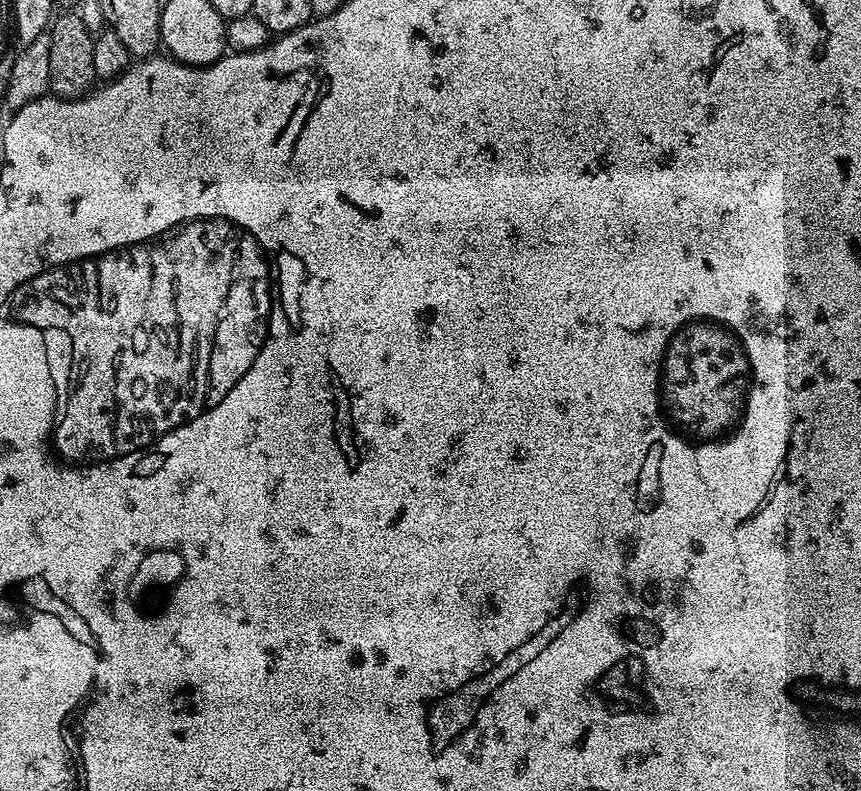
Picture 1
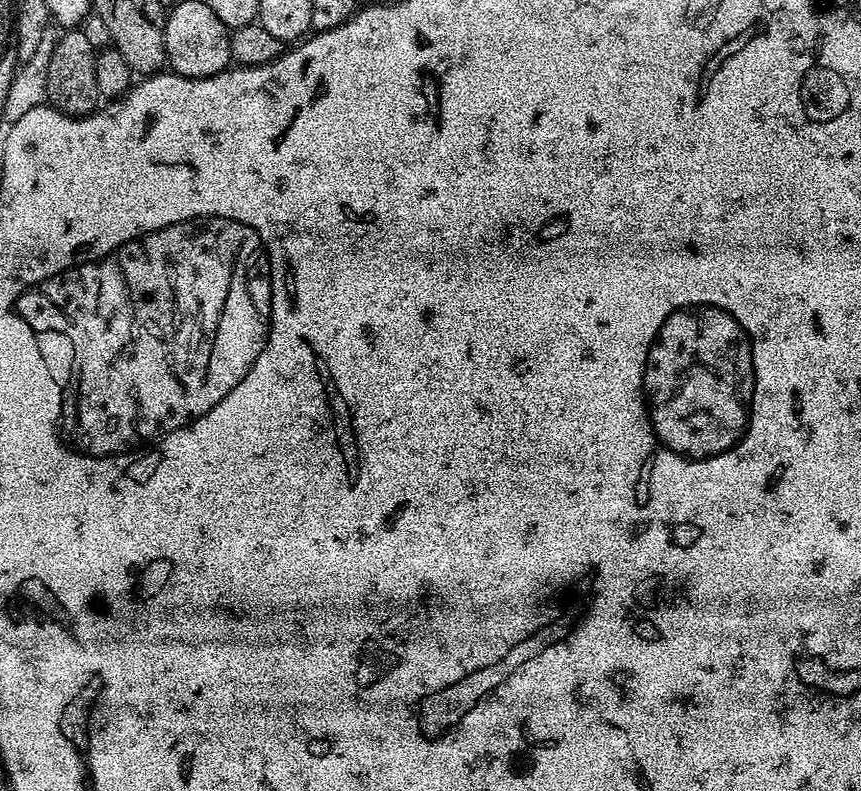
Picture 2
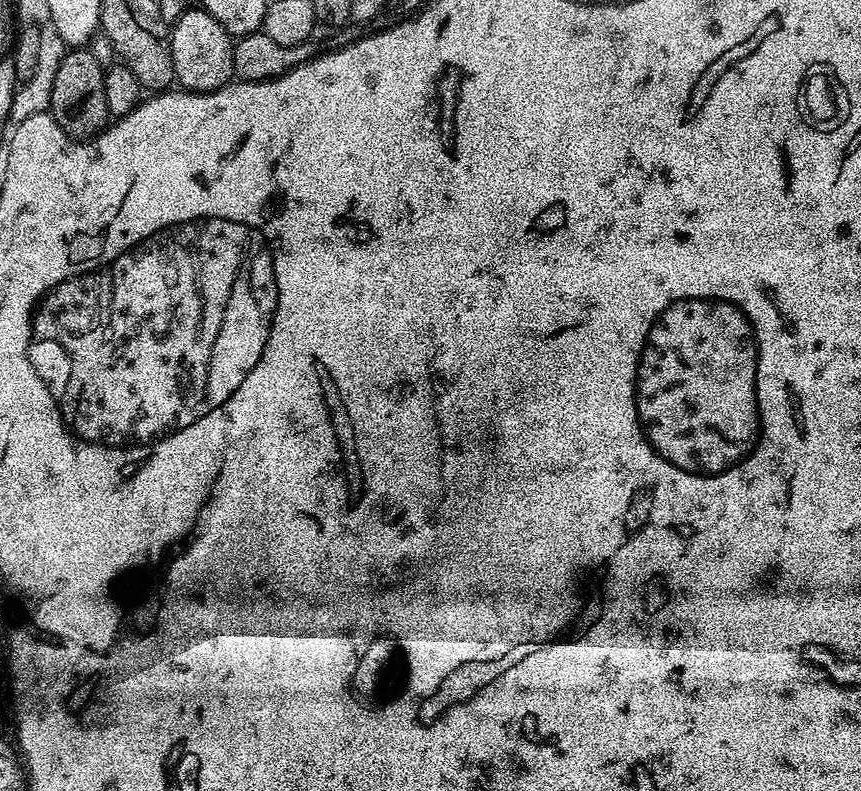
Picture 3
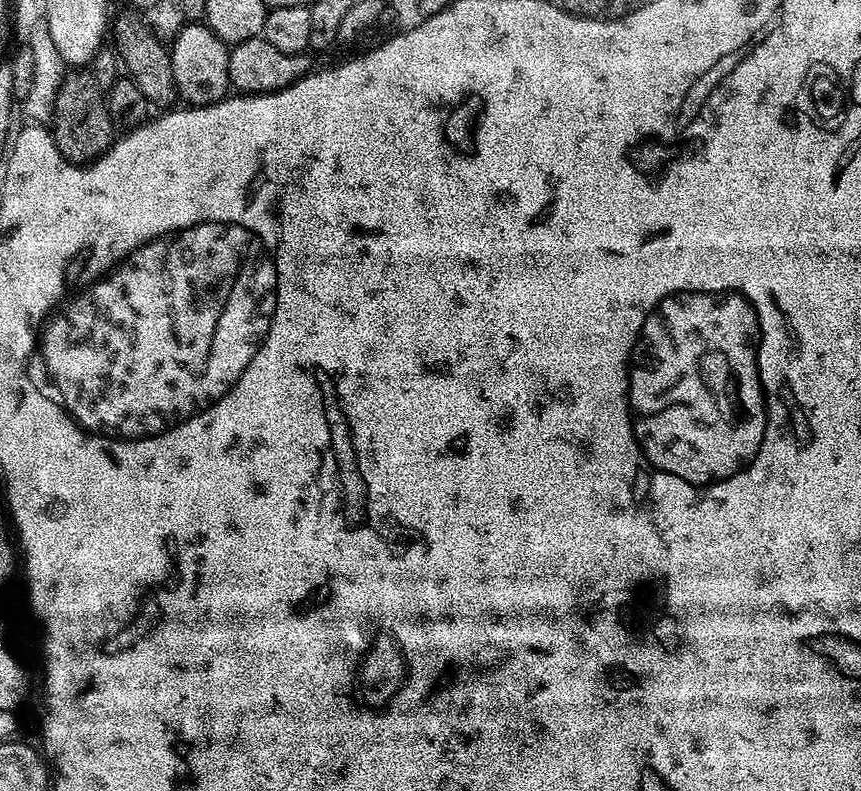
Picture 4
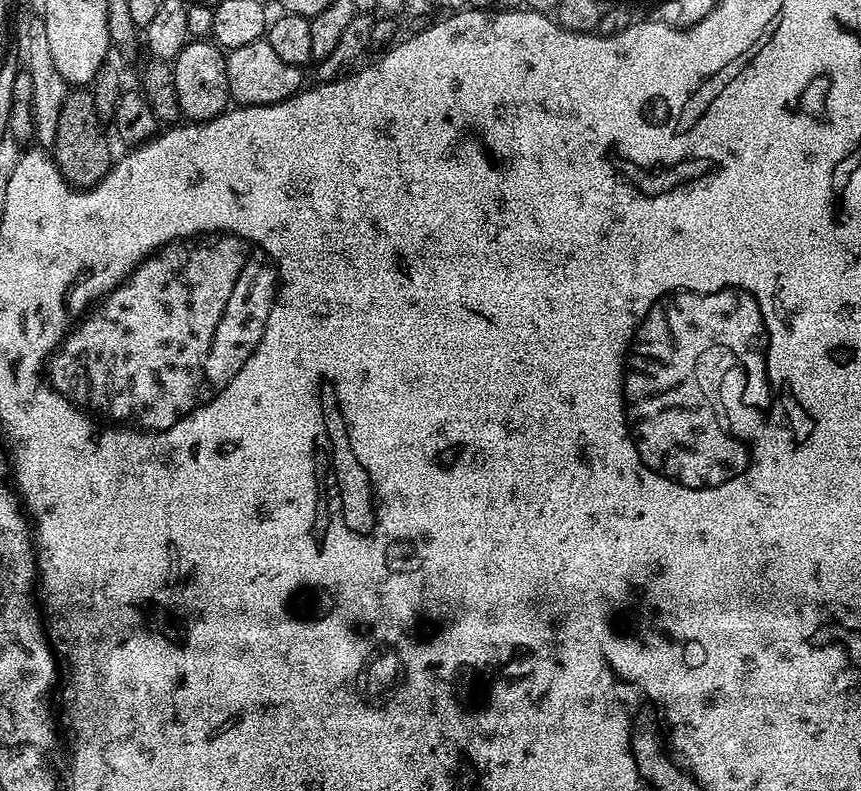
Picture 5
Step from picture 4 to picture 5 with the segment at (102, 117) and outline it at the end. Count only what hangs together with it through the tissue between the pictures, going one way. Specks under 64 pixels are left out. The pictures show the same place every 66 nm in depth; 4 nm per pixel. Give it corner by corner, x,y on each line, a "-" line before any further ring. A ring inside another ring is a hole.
76,86
69,90
66,102
62,102
62,114
58,114
58,134
54,134
54,146
50,155
61,174
77,190
95,186
114,163
108,136
100,123
102,117
95,109
91,91
84,86

